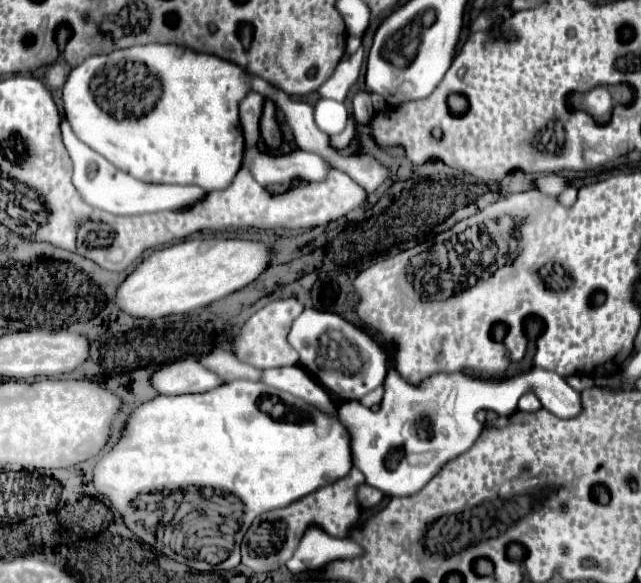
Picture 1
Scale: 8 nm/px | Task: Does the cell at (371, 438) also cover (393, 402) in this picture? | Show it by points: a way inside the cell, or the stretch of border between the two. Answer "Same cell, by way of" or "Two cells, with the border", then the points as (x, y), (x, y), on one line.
Same cell, by way of (373, 428), (389, 431), (395, 417)

